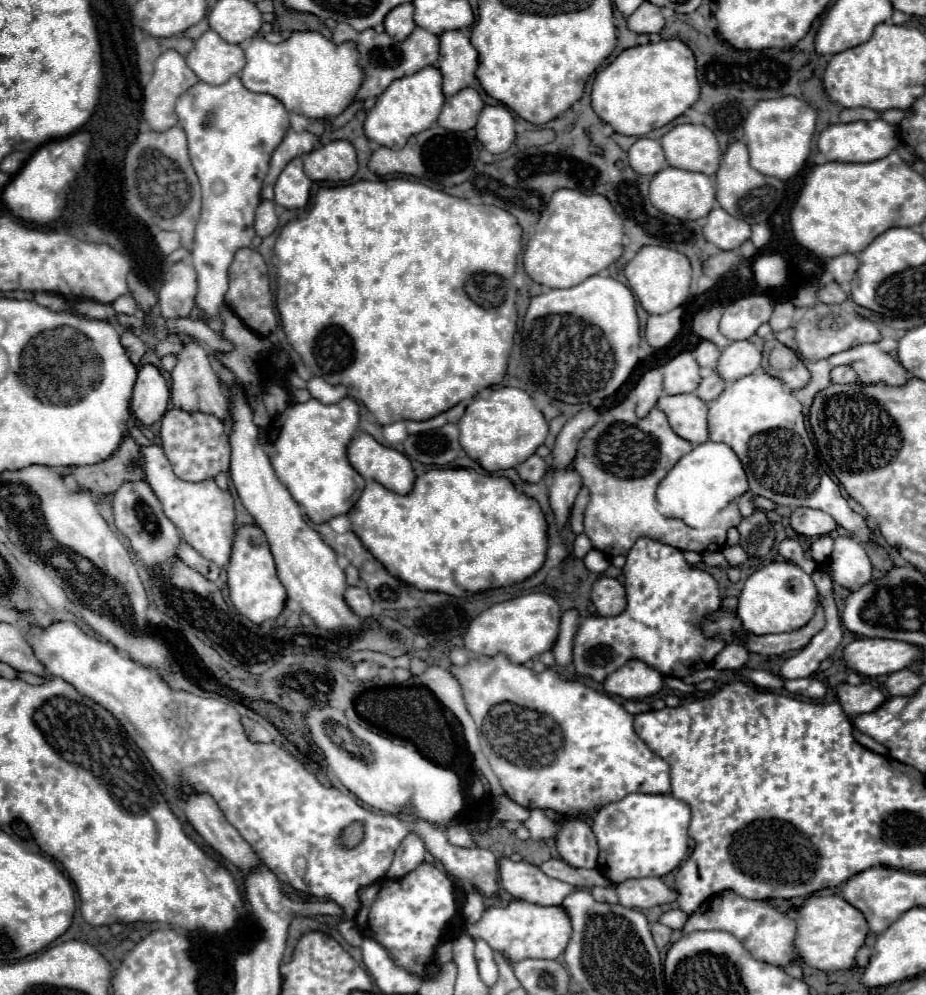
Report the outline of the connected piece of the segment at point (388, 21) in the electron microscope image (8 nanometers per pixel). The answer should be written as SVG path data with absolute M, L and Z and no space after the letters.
M402 3L402 5L394 7L386 15L384 27L386 27L386 33L390 37L394 37L396 41L404 41L416 27L416 23L414 23L414 5L412 3Z

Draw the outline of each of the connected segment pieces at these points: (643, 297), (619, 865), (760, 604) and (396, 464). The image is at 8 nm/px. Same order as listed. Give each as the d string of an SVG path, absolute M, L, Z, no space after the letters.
M646 245L642 247L636 257L626 265L624 275L634 291L634 295L638 297L638 301L642 303L642 307L650 313L650 315L660 315L660 313L668 313L670 309L680 307L686 299L688 299L688 289L690 289L690 277L692 277L692 267L686 255L668 249L668 247L658 247L658 245Z
M632 793L622 801L600 809L592 819L592 831L598 839L598 869L614 883L634 877L662 877L676 869L688 853L690 807L670 793L646 795Z
M770 563L756 569L744 583L738 603L738 619L746 635L768 635L768 633L788 633L804 627L816 611L818 591L808 573L804 573L794 563Z
M358 433L352 439L348 459L366 481L378 481L398 495L406 495L414 487L416 475L410 459L396 449L380 445L368 433Z

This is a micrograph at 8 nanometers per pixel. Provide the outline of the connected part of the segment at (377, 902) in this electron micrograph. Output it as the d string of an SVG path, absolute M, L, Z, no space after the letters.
M422 863L400 879L382 877L372 885L362 887L358 897L360 909L354 921L362 937L378 941L398 967L404 967L418 977L426 977L426 967L434 959L434 949L440 941L442 929L456 913L454 885L450 877L432 863Z

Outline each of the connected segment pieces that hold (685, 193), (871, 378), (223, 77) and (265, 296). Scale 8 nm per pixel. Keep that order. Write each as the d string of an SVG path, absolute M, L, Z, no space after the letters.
M676 167L662 169L650 183L650 203L656 209L660 209L662 213L672 215L682 221L706 217L706 213L710 213L710 209L714 209L714 205L716 205L714 193L716 193L716 185L714 185L712 177L708 177L704 173L676 169Z
M876 343L858 345L828 359L832 365L848 365L858 373L860 385L904 385L910 381L910 373L888 353L880 351Z
M210 29L200 39L196 39L194 49L186 55L186 63L200 81L222 85L232 75L238 75L244 69L246 57L240 45L224 41L218 33Z
M238 249L234 255L234 261L230 265L230 281L232 287L226 291L226 305L242 319L242 323L254 331L260 337L268 337L276 329L276 315L272 307L272 293L270 293L270 281L268 281L268 269L262 259L262 255L254 249Z

